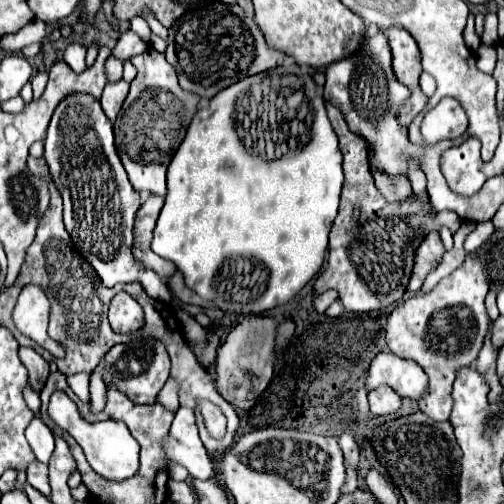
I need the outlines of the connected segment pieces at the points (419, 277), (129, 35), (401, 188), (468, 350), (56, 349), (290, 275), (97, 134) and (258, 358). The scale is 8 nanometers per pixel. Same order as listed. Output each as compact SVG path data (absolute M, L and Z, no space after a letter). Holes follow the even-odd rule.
M430 232L426 234L426 238L420 242L418 250L416 250L416 258L414 258L414 270L412 270L412 276L410 276L410 284L408 284L408 290L410 292L418 292L426 274L430 270L436 268L436 264L442 260L444 255L444 246L440 236Z
M132 30L124 32L116 44L116 48L112 50L112 56L120 58L120 60L128 60L130 56L136 56L136 54L142 54L148 50L148 44L140 40L138 34L134 34Z
M376 172L374 180L376 180L376 188L382 192L382 196L388 202L404 202L412 196L410 182L404 176L390 178L390 176L380 176L380 172Z
M468 254L466 262L426 296L414 296L398 304L386 320L386 344L400 358L412 358L428 374L428 388L418 408L432 420L448 420L452 412L452 380L456 368L472 364L488 330L484 298L488 294L488 272L482 262ZM430 332L430 338L428 338Z
M28 284L18 296L14 308L14 324L22 334L32 338L42 348L46 348L54 358L62 358L66 355L64 347L46 334L48 316L50 302L44 290L38 284Z
M284 66L272 68L268 72L260 72L256 76L244 78L244 80L220 90L208 102L208 106L200 108L194 114L194 118L186 130L184 142L180 144L180 148L176 150L176 154L172 156L172 162L168 166L168 194L166 194L162 212L158 216L158 224L154 228L152 250L156 254L160 254L162 258L172 260L176 264L176 268L184 274L186 286L192 288L204 300L212 300L220 310L236 312L236 314L262 314L270 308L286 304L290 298L294 298L304 288L304 284L322 268L326 248L328 248L328 232L332 228L332 222L334 222L336 210L338 210L342 182L344 182L344 176L342 176L342 154L338 150L338 138L336 138L336 134L330 126L330 120L326 116L324 100L322 100L322 96L316 94L316 84L314 84L312 76L296 76L296 74L288 72ZM286 140L308 140L308 144L300 152L288 152ZM246 258L256 258L254 262L260 262L264 268L244 268Z
M84 92L62 98L50 120L44 158L50 166L52 180L64 198L64 224L80 254L94 268L106 288L116 284L140 282L150 298L172 300L166 282L134 258L134 218L140 208L140 196L128 184L128 176L114 148L112 122L106 118L100 102Z
M248 316L230 330L226 342L218 350L216 362L216 390L240 410L254 406L256 398L266 390L274 374L276 362L276 326L272 316Z

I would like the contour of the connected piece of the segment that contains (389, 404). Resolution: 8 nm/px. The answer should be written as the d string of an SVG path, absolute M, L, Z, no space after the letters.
M380 386L372 392L368 392L368 406L374 410L374 416L396 414L400 410L400 404L402 404L402 396L398 396L388 386Z

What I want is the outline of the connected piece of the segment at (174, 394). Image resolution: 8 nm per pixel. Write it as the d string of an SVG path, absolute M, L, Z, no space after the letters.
M168 378L164 388L160 390L160 400L158 402L172 412L178 410L178 406L180 406L180 402L178 402L178 382L174 378Z

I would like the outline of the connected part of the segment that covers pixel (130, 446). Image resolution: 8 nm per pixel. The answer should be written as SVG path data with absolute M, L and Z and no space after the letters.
M56 390L50 398L50 408L48 408L48 414L50 418L62 428L66 430L84 450L86 454L86 460L88 464L92 466L92 470L96 474L100 474L102 478L106 480L112 480L112 482L122 482L122 480L128 480L132 478L138 468L140 468L140 462L138 462L138 442L134 440L134 436L130 434L130 430L122 424L122 422L112 422L112 420L106 420L106 422L86 422L76 404L66 396L66 392L60 392Z

